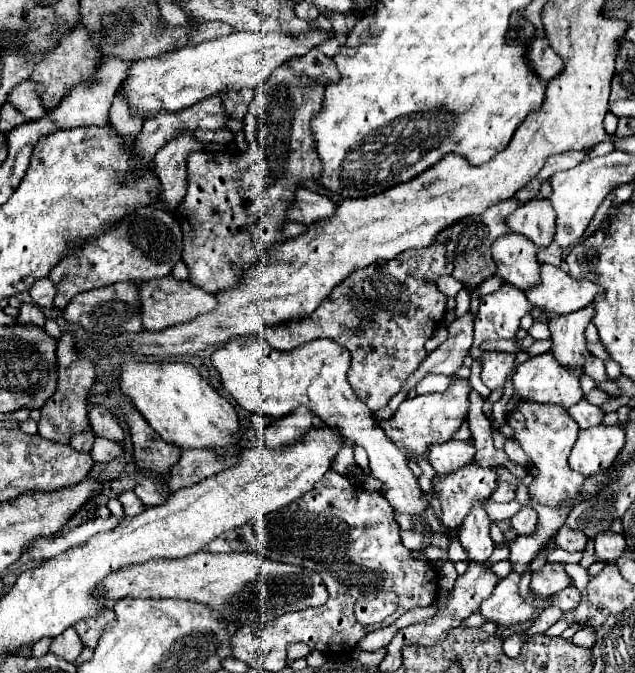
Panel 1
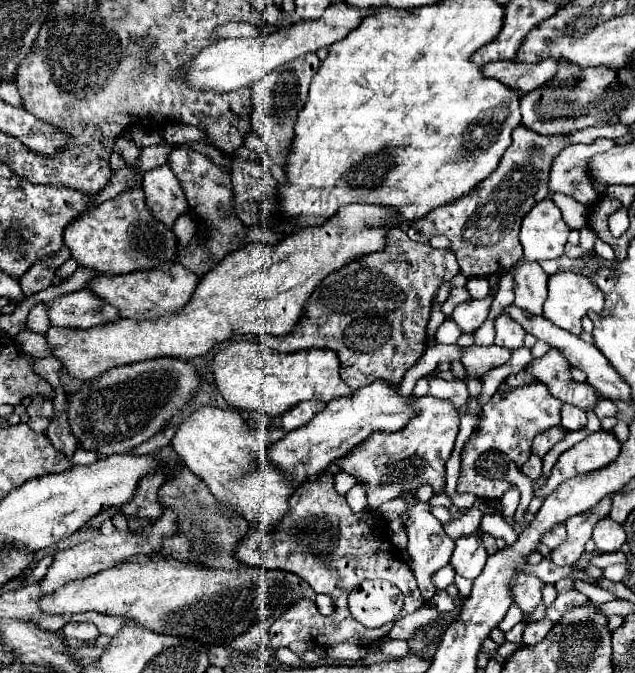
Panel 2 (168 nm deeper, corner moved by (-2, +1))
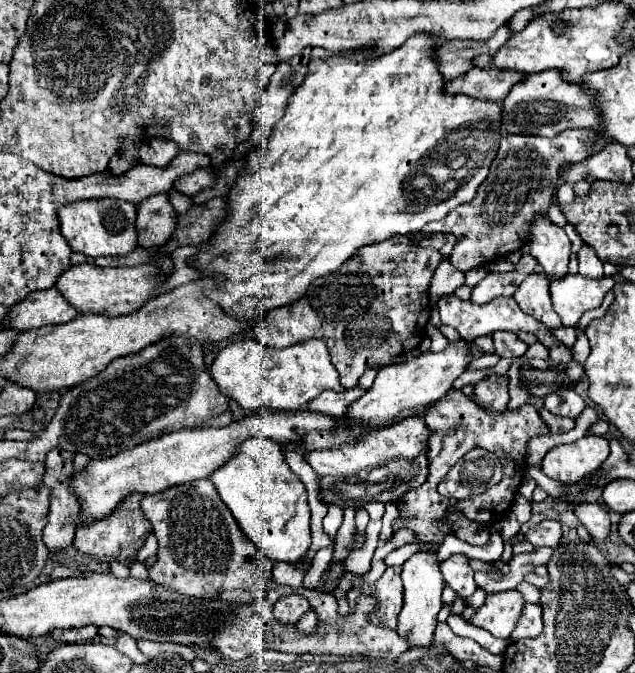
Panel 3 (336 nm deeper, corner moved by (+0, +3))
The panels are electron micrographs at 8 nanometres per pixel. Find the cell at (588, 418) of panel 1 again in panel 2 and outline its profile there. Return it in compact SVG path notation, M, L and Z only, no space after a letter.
M563 405L561 407L561 427L575 431L583 429L587 425L587 413L583 409L577 409L575 405Z

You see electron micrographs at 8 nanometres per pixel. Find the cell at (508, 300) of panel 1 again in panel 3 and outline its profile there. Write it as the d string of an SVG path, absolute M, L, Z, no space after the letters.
M497 331L493 335L493 343L495 343L495 353L499 357L515 359L527 351L527 345L517 335L513 335L511 331Z

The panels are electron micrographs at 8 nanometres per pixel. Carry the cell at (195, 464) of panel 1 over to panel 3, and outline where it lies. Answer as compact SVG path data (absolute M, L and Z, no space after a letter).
M209 479L191 481L185 485L169 487L155 495L145 495L141 501L141 509L145 517L153 523L153 533L159 541L157 551L157 563L149 567L149 579L169 591L195 597L195 599L221 599L225 603L253 603L253 601L265 601L267 589L263 585L271 579L271 561L263 559L263 553L243 535L239 529L235 517L227 509L227 505L221 501L215 485Z

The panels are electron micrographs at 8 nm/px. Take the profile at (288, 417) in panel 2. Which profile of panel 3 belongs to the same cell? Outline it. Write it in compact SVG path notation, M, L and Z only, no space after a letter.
M361 387L343 389L339 393L335 393L335 391L323 391L323 395L319 395L317 399L313 399L307 407L315 409L315 411L327 411L329 415L345 415L347 407L351 403L355 403L363 393L365 393L365 389L361 389Z

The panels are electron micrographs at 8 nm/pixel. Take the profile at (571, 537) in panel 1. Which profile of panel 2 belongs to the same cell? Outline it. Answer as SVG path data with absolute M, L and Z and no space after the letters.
M557 525L557 529L551 529L549 533L545 533L545 537L543 537L543 543L545 543L547 547L555 549L555 547L559 547L561 543L565 543L565 539L567 539L565 525Z

